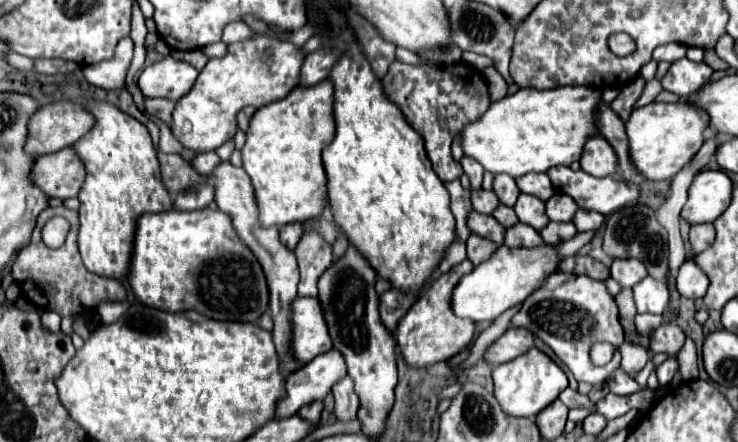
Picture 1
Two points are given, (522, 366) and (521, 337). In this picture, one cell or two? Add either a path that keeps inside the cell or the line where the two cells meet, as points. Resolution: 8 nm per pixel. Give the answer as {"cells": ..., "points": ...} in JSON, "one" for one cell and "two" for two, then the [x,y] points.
{"cells":"two","points":[[492,367],[508,363],[524,355],[529,349],[536,348]]}

